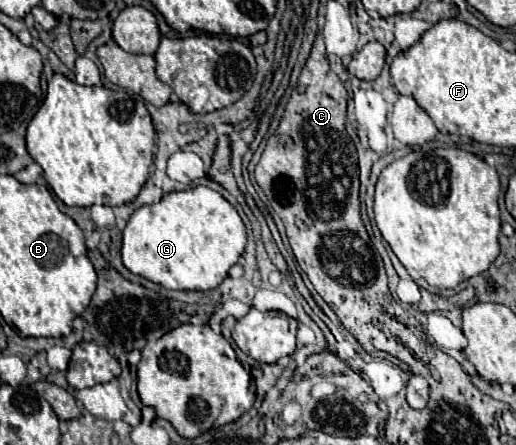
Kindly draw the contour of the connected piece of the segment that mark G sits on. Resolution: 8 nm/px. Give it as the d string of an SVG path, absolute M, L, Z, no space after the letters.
M198 185L176 193L166 193L158 203L136 209L122 231L122 261L126 269L142 275L166 289L178 291L210 291L216 289L228 275L230 267L238 263L246 247L246 227L238 211L216 191Z

